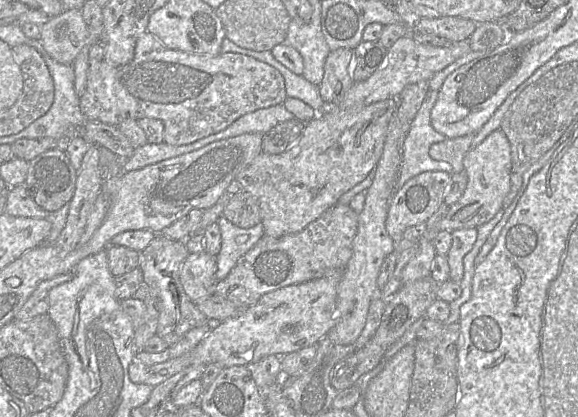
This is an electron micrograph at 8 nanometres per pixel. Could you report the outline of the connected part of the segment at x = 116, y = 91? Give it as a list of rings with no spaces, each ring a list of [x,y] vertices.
[[[149,31],[141,34],[131,62],[113,66],[106,61],[89,64],[87,84],[79,97],[80,110],[87,121],[118,126],[126,119],[159,119],[164,124],[163,142],[186,145],[224,130],[242,115],[283,104],[287,98],[284,78],[271,65],[240,53],[197,54],[170,49]]]

